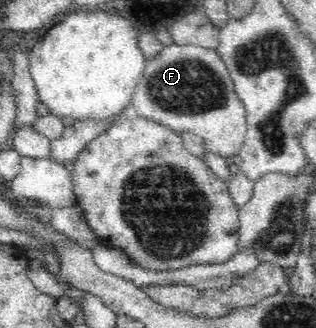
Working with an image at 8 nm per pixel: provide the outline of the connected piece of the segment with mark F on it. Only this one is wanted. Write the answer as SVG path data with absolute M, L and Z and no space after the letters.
M171 44L147 60L132 105L134 114L177 133L193 133L204 140L208 152L234 156L247 133L245 105L236 95L232 78L212 48Z

